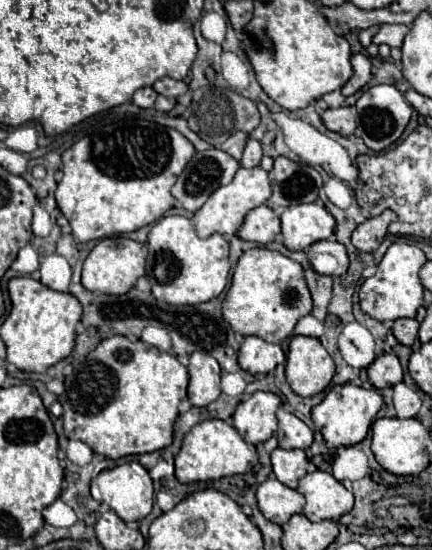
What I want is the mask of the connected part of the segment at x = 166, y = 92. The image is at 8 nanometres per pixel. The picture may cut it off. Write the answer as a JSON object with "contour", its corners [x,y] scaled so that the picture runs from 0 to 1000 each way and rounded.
{"contour":[[[380,140],[380,144],[366,144],[356,155],[356,165],[380,173],[380,176],[417,176],[435,165],[435,155],[426,147],[407,147],[407,144],[394,144],[394,140]]]}

